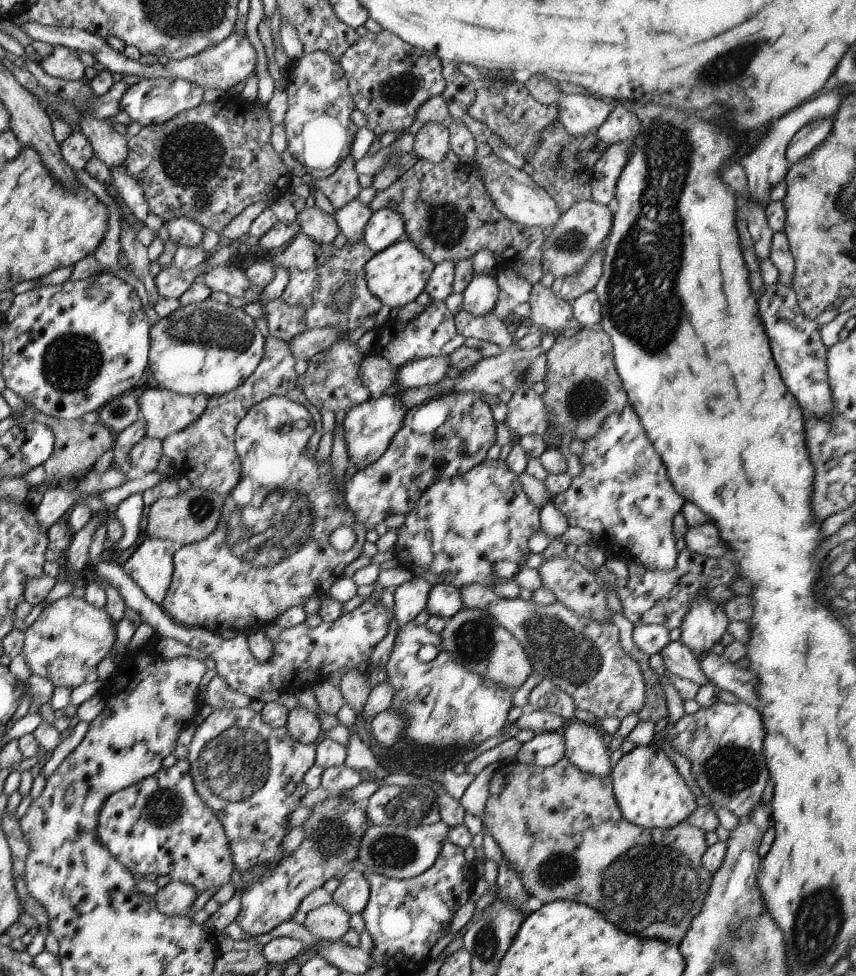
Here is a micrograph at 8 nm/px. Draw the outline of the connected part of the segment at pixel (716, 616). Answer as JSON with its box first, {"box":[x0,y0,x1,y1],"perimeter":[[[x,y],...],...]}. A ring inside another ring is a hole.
{"box":[678,590,728,660],"perimeter":[[[701,590],[681,620],[678,640],[697,660],[701,660],[701,656],[709,654],[712,646],[725,634],[728,623],[722,607],[715,606],[709,598],[705,598],[705,592]]]}

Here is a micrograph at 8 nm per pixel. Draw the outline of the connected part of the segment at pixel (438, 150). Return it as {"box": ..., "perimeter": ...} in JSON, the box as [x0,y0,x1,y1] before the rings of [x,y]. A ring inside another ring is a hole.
{"box":[412,122,449,164],"perimeter":[[[438,122],[423,123],[415,133],[412,154],[419,160],[440,164],[449,150],[449,131]]]}

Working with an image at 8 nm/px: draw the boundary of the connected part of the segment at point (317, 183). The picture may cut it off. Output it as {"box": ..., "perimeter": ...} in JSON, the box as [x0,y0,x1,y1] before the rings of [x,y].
{"box":[309,152,360,211],"perimeter":[[[349,152],[345,156],[345,160],[328,177],[314,179],[309,184],[309,189],[321,192],[329,200],[333,209],[338,211],[339,208],[355,199],[360,191],[357,173],[353,170],[353,165]]]}

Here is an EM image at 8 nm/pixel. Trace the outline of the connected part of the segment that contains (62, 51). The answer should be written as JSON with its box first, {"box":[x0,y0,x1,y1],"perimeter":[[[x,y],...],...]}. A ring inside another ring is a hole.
{"box":[37,46,84,82],"perimeter":[[[52,46],[53,51],[45,58],[38,57],[37,63],[51,78],[65,82],[77,82],[83,76],[84,66],[77,60],[75,49]]]}

